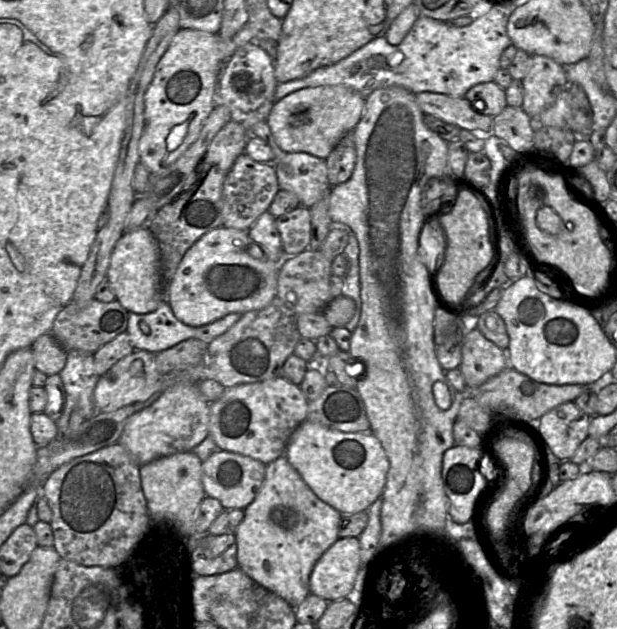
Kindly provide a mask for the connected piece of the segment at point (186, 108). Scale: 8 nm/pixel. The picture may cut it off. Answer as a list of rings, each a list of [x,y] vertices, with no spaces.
[[[248,22],[229,40],[222,39],[218,33],[212,34],[206,31],[190,28],[179,30],[177,34],[172,38],[168,49],[159,60],[155,68],[153,79],[151,80],[144,94],[144,130],[139,139],[138,152],[140,163],[144,164],[147,167],[151,175],[160,174],[162,170],[171,166],[197,140],[204,121],[216,104],[216,89],[222,69],[238,47],[252,41],[255,41],[255,36],[252,29],[248,25]]]

